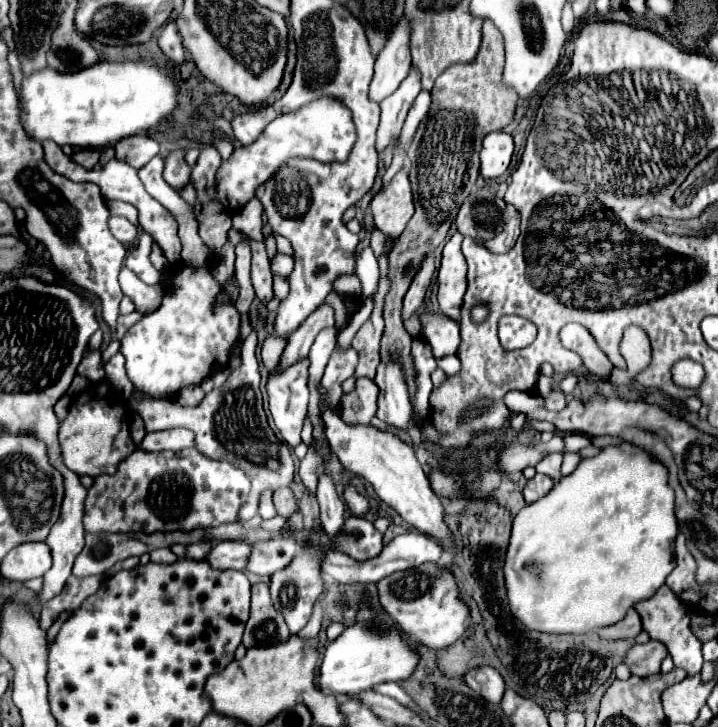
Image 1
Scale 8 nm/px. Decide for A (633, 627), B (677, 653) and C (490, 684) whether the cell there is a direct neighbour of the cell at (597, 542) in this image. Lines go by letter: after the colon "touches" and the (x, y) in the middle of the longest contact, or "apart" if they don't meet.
A: touches (616, 621)
B: touches (648, 597)
C: apart

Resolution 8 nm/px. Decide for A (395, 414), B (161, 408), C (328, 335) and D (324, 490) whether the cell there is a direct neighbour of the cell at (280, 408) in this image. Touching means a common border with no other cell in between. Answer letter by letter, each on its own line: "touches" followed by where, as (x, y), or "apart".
A: apart
B: touches (285, 442)
C: touches (307, 385)
D: apart

